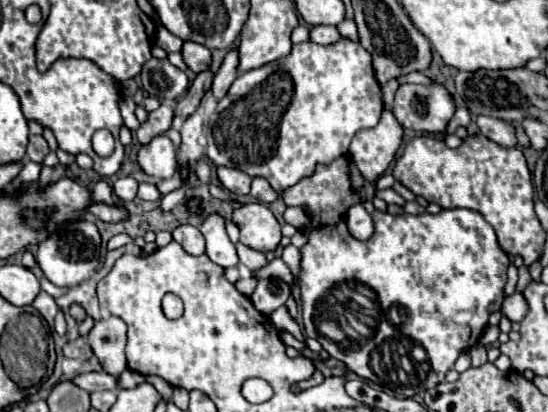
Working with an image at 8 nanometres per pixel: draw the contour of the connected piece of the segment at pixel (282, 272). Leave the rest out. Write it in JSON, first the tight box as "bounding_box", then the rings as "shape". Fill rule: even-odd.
{"bounding_box":[254,259,294,289],"shape":[[[272,259],[266,267],[262,267],[260,271],[256,271],[254,275],[258,275],[260,279],[266,279],[266,277],[280,277],[284,283],[288,283],[290,289],[294,289],[294,277],[292,277],[288,265],[286,265],[282,259]]]}

